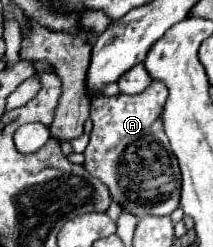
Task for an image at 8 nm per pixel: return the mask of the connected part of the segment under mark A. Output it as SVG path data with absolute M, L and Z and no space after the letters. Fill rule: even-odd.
M152 80L148 90L134 96L96 94L90 108L90 118L94 122L94 128L90 132L90 144L84 150L82 166L88 170L88 174L96 176L100 182L108 186L112 200L120 204L124 212L134 214L138 218L146 214L168 216L180 204L180 168L178 168L176 156L172 154L168 136L164 134L164 128L162 128L162 108L166 104L166 98L168 98L168 88L164 86L164 82Z

